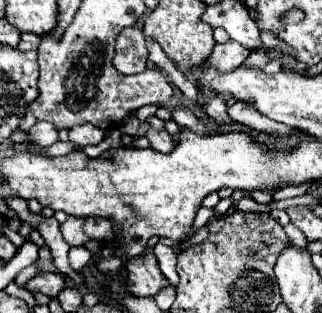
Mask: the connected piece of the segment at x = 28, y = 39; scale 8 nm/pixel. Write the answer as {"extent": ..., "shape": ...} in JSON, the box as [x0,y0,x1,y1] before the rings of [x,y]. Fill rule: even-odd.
{"extent":[17,33,41,51],"shape":[[[21,33],[21,43],[19,43],[17,47],[19,47],[19,49],[23,49],[23,51],[37,49],[39,41],[41,41],[41,37],[39,37],[39,35],[35,35],[35,33]]]}

